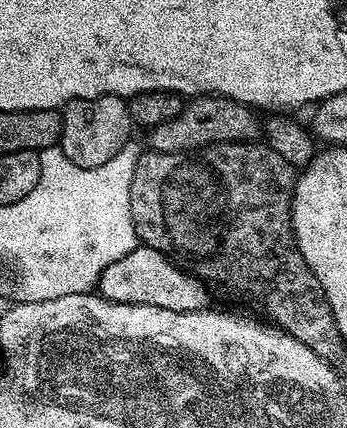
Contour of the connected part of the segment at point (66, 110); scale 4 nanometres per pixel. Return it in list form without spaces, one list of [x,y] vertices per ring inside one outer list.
[[[99,96],[89,100],[71,100],[65,104],[60,118],[62,134],[58,147],[70,162],[79,168],[97,168],[133,139],[134,125],[130,118],[128,100],[123,96]]]

